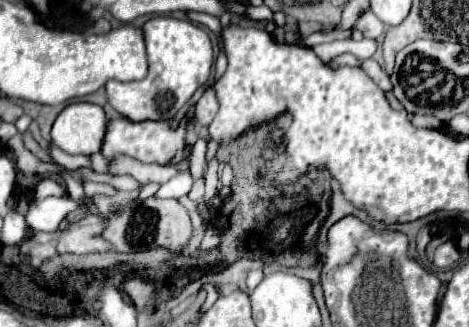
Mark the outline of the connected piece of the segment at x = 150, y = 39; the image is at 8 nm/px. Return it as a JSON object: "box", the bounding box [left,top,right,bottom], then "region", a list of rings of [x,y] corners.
{"box":[106,16,212,122],"region":[[[154,16],[142,26],[142,36],[148,54],[148,74],[138,82],[106,82],[108,102],[118,114],[132,122],[142,120],[170,120],[178,110],[202,88],[212,70],[212,44],[208,34],[188,20],[172,16]]]}

